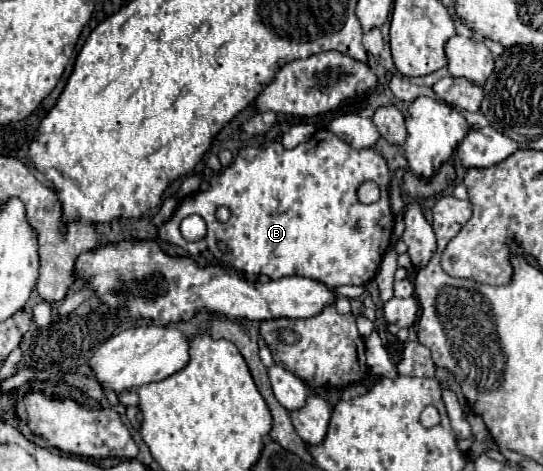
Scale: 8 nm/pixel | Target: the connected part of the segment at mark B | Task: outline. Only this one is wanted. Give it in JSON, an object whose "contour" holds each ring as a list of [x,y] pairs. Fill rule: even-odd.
{"contour":[[[329,129],[317,131],[309,141],[297,145],[295,149],[285,149],[281,143],[271,143],[267,147],[243,147],[229,167],[213,175],[207,191],[191,193],[179,203],[173,217],[159,227],[159,239],[163,243],[171,243],[185,249],[193,259],[197,259],[205,249],[209,249],[209,253],[225,267],[231,267],[245,275],[255,273],[267,275],[269,279],[301,275],[323,281],[331,287],[365,285],[377,275],[381,259],[391,245],[395,217],[389,209],[389,181],[391,171],[385,159],[375,149],[353,149],[337,135],[333,135]],[[363,181],[379,183],[381,199],[377,203],[359,203],[357,187]],[[219,207],[229,209],[231,217],[227,223],[217,223],[215,211]],[[189,215],[201,215],[207,223],[207,235],[197,243],[185,241],[179,231],[179,223]],[[219,239],[229,245],[229,255],[217,249]]]}

